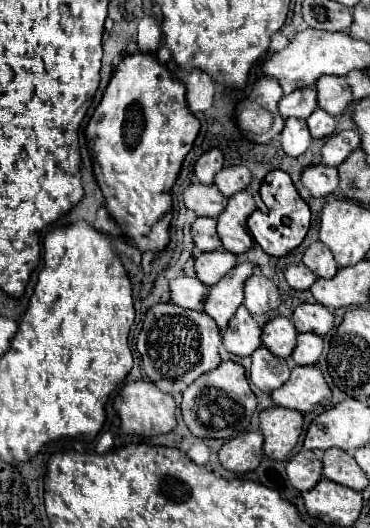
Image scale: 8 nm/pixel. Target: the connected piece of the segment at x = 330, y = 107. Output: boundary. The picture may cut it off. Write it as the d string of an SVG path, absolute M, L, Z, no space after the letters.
M321 76L321 80L315 84L315 90L319 108L333 116L339 116L353 102L351 88L347 86L345 78L339 76Z

